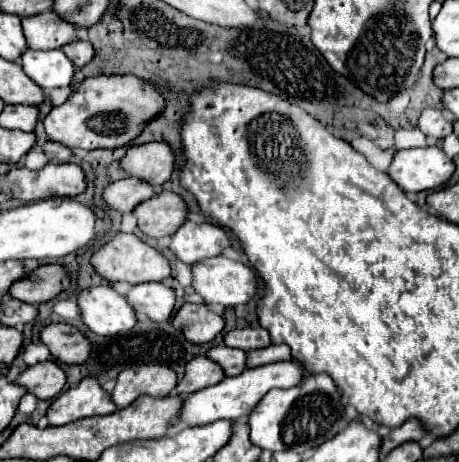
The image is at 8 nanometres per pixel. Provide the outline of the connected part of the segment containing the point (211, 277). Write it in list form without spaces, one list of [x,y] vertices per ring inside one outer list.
[[[226,256],[206,258],[200,262],[194,262],[192,266],[192,288],[198,296],[202,296],[204,304],[220,304],[220,306],[238,306],[248,302],[256,294],[256,278],[248,266],[242,262],[228,260]]]

